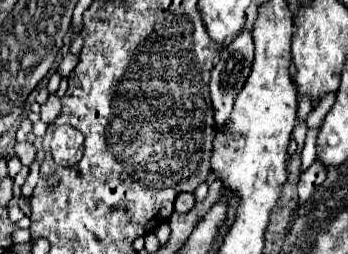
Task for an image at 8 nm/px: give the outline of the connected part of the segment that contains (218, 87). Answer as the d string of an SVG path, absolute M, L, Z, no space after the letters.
M242 31L226 49L220 51L210 79L210 99L214 105L214 119L218 127L224 127L234 99L250 75L254 61L254 43L248 31Z

